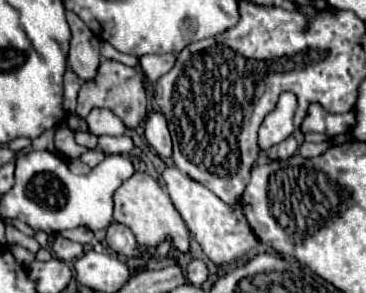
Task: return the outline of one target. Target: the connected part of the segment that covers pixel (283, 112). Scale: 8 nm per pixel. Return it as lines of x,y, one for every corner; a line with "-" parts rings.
283,91
279,95
279,103
265,117
259,127
259,147
263,151
271,149
275,143
285,141
293,133
293,113
297,109
297,97
291,91

